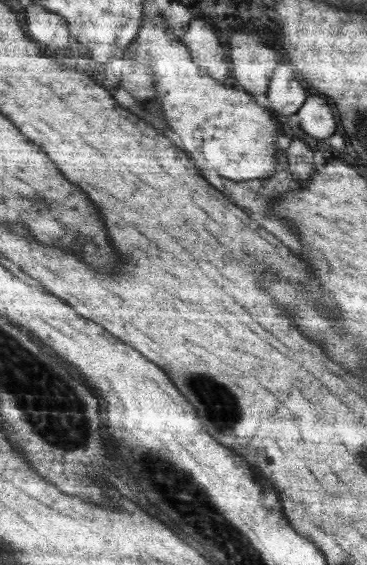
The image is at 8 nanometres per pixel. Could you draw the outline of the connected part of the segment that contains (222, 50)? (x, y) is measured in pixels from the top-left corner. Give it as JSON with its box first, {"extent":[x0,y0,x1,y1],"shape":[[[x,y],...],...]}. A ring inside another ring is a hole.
{"extent":[179,20,231,83],"shape":[[[193,20],[179,40],[191,52],[192,61],[211,78],[223,83],[231,75],[227,49],[219,43],[219,38],[207,22]]]}

